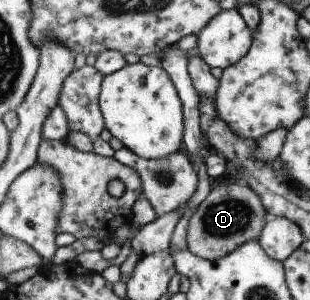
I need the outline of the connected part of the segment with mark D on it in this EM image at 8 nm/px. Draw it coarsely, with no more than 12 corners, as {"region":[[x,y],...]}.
{"region":[[212,185],[189,219],[188,249],[217,260],[268,223],[248,185]]}

